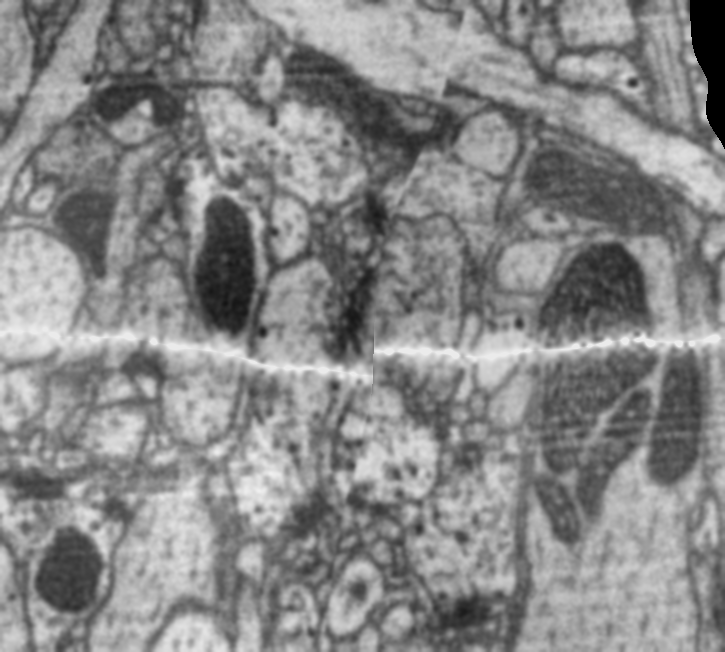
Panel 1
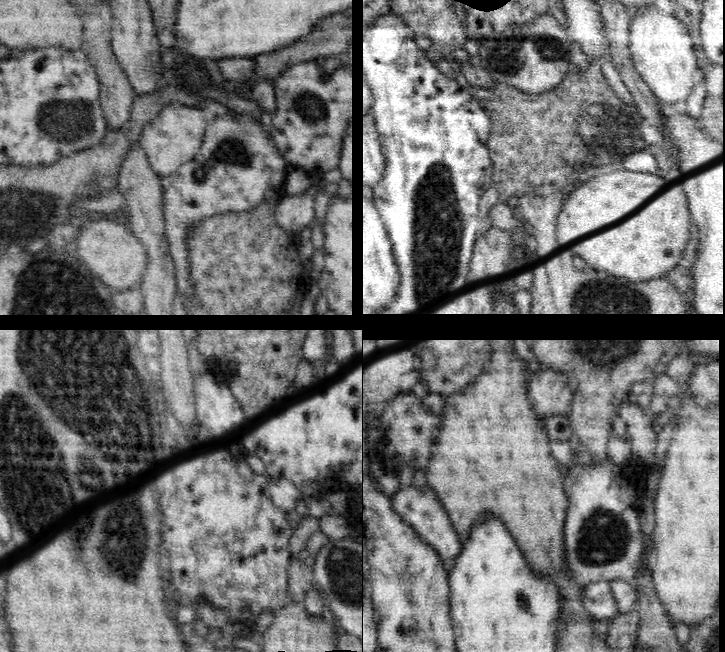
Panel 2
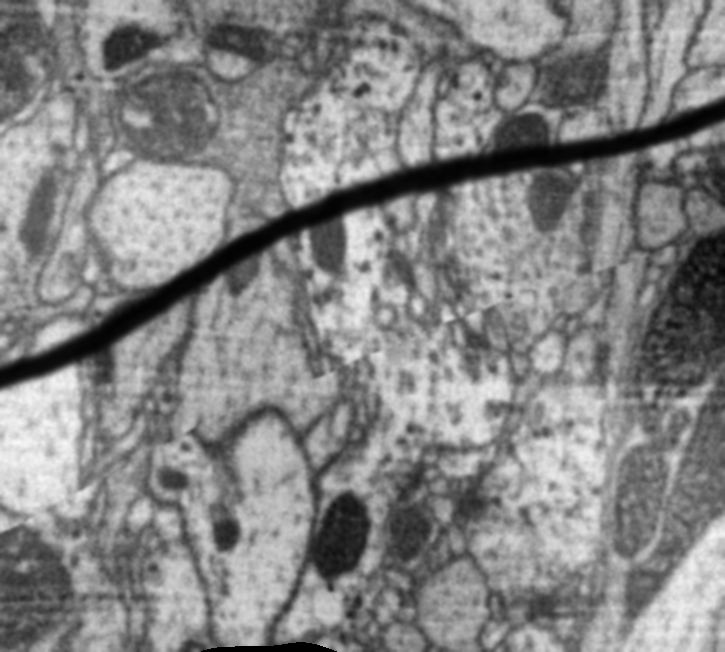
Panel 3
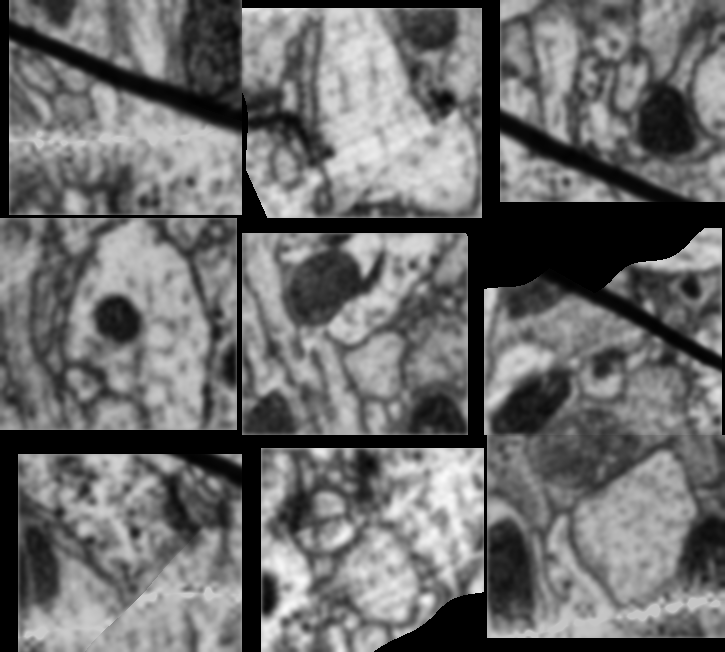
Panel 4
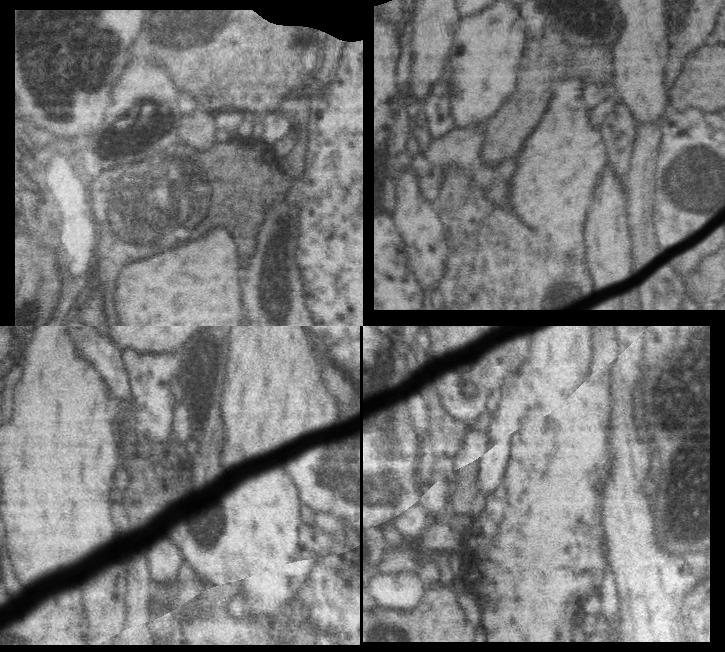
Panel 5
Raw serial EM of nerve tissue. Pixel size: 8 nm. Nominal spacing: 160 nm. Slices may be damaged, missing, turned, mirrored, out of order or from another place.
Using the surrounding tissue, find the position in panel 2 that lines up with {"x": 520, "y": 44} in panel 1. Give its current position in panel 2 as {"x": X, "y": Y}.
{"x": 127, "y": 34}

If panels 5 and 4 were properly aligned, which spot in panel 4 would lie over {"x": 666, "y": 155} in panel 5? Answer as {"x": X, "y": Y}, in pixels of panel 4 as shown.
{"x": 294, "y": 282}

